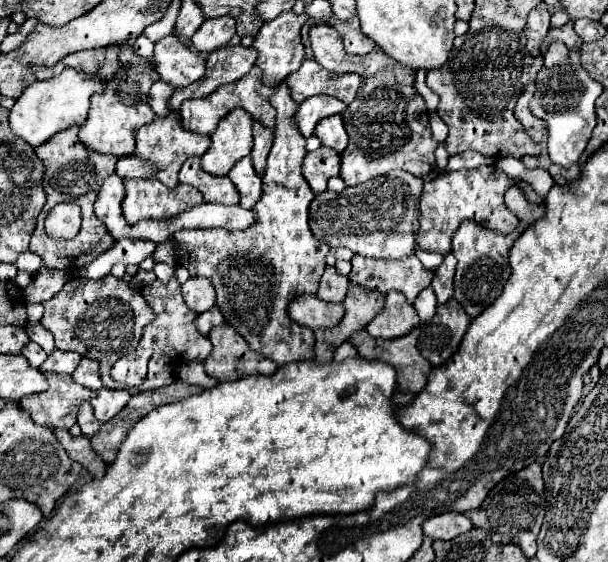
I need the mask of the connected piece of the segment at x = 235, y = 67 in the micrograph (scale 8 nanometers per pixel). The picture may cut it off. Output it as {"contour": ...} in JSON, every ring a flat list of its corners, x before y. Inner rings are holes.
{"contour":[[227,45,213,51,207,57,205,75,185,89,175,89,175,93,169,99,169,109,177,111,185,99,207,97,219,85,237,81,239,77,251,71,255,59,257,59,257,51,253,47,243,47,243,45]]}

